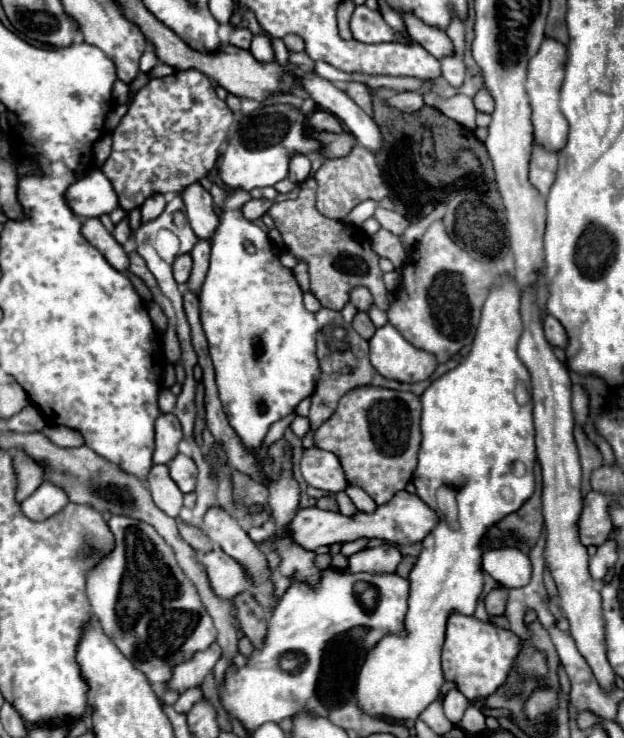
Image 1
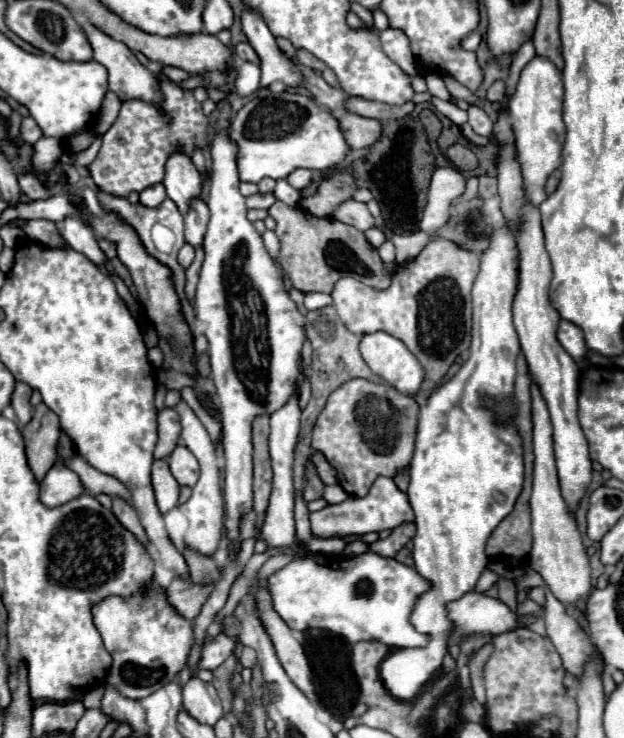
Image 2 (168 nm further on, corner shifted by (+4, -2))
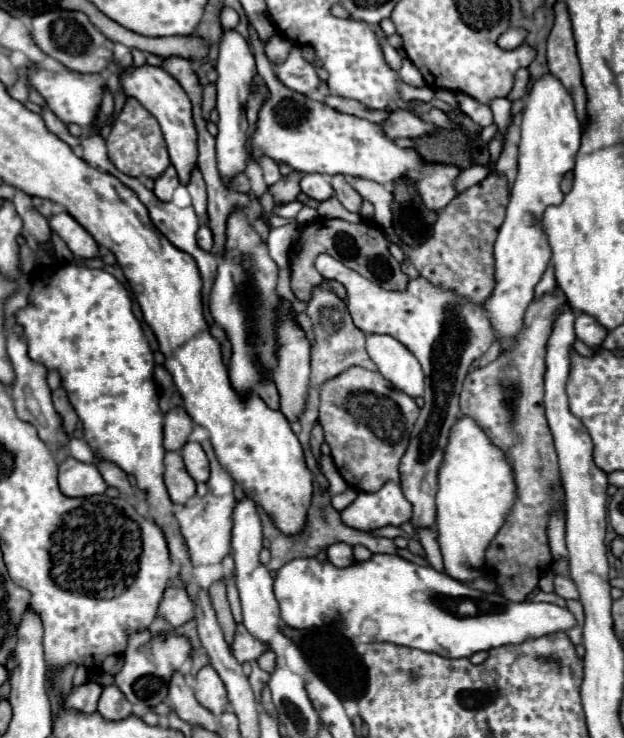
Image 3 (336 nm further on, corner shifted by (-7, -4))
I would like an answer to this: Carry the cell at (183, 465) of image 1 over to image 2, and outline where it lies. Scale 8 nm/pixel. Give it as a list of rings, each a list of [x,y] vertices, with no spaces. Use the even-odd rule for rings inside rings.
[[[176,446],[174,452],[166,458],[170,464],[172,476],[178,480],[180,486],[194,486],[198,480],[198,460],[186,446]]]

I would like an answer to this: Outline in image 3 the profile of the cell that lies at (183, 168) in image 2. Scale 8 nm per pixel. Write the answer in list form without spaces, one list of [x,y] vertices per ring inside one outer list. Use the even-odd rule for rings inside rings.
[[[129,66],[119,70],[119,82],[121,82],[121,90],[125,96],[131,96],[135,100],[139,100],[161,124],[165,142],[167,142],[167,150],[169,150],[169,158],[171,164],[177,170],[179,182],[187,184],[187,180],[191,180],[191,168],[197,168],[197,130],[195,130],[195,122],[193,122],[193,112],[191,112],[191,100],[185,94],[185,90],[181,88],[181,84],[167,74],[163,68],[157,66]]]

